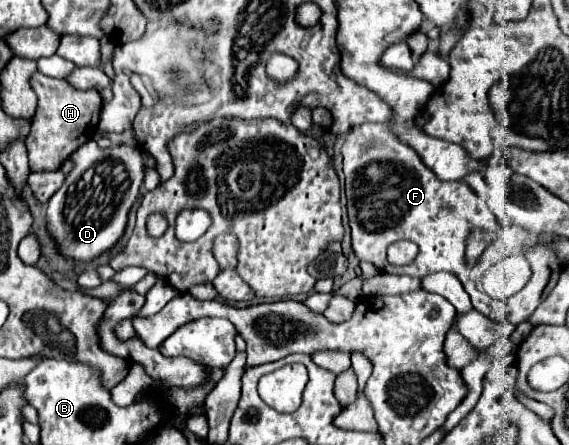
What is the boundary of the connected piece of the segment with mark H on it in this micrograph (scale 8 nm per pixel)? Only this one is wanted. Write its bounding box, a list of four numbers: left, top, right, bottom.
[25,72,101,172]

